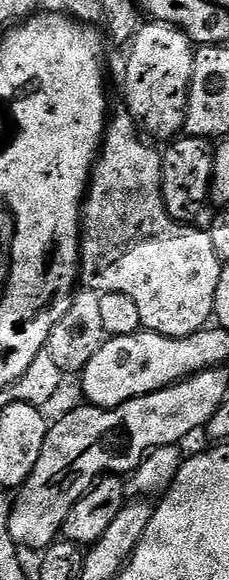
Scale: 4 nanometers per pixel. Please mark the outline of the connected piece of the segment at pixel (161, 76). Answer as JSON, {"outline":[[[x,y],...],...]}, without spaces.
{"outline":[[[149,19],[136,30],[127,50],[129,62],[125,65],[124,108],[150,138],[176,138],[184,130],[185,108],[189,106],[195,52],[193,42],[182,29],[165,21]]]}

